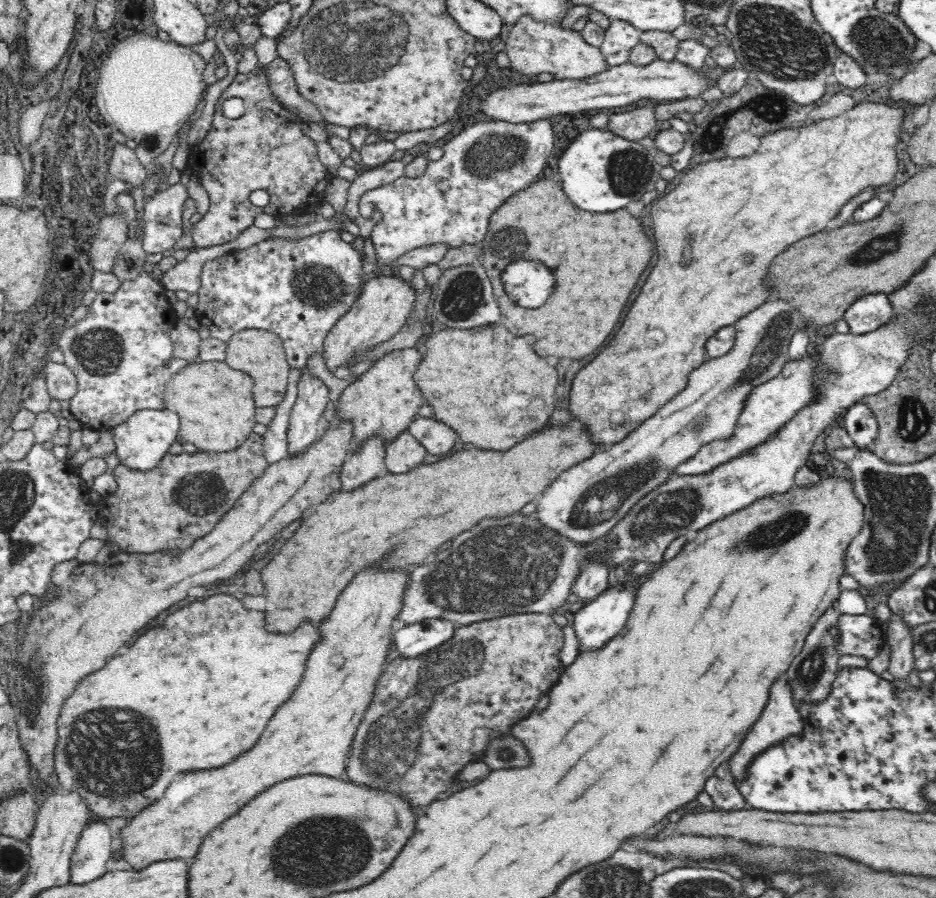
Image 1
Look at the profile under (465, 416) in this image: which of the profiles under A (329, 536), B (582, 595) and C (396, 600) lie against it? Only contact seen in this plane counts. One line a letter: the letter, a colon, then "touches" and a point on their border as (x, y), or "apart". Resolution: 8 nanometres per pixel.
A: touches (512, 445)
B: apart
C: apart

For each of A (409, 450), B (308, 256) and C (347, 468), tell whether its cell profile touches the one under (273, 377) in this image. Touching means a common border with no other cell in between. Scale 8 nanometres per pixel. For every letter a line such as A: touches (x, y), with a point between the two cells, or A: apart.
A: apart
B: touches (266, 330)
C: apart

